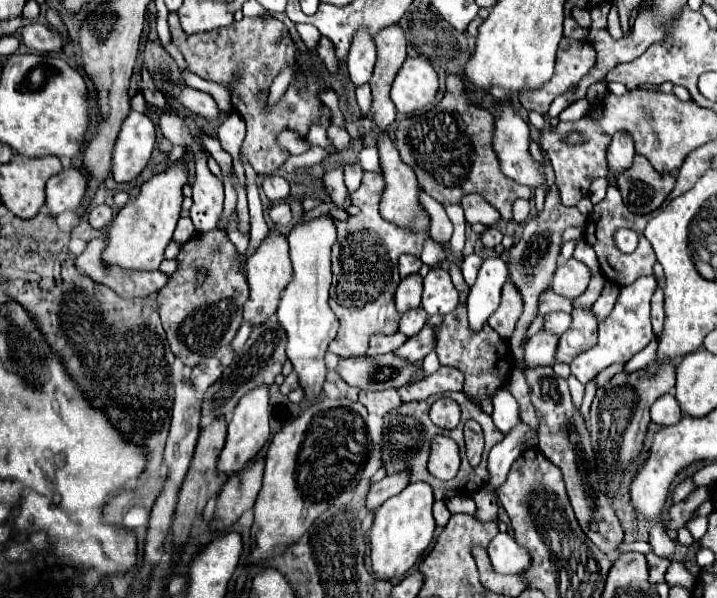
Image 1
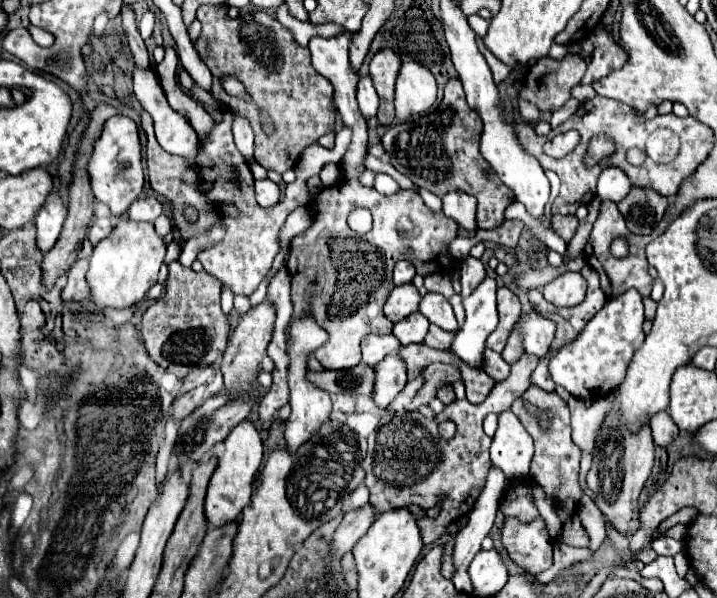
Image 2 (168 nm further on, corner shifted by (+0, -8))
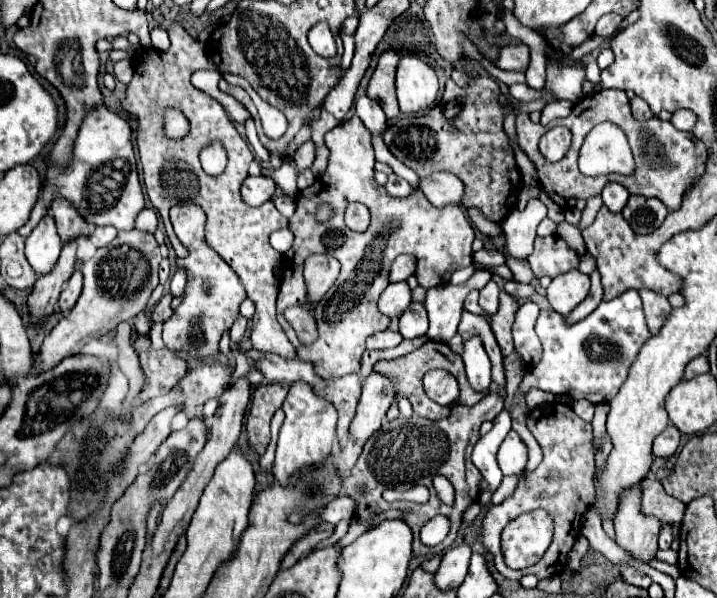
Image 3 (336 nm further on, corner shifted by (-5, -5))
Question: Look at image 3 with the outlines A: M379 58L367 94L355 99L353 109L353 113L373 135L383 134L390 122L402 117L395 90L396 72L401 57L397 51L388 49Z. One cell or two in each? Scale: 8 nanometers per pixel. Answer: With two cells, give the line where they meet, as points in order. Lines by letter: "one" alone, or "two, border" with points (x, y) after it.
A: two, border (367, 93), (379, 103), (385, 116), (390, 121)

